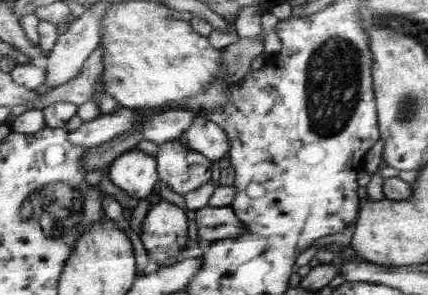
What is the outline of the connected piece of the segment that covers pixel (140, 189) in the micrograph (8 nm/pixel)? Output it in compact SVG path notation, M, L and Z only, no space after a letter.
M138 148L129 149L117 157L109 166L107 177L129 196L145 199L155 188L158 166L153 155L147 156Z

